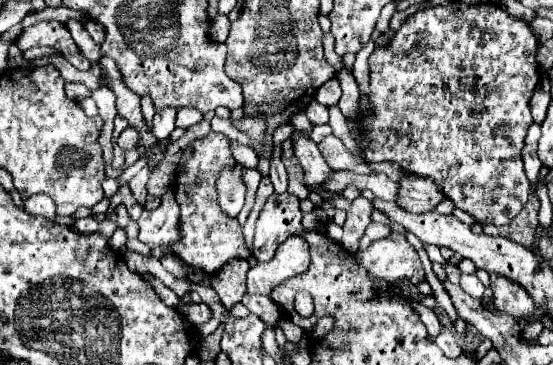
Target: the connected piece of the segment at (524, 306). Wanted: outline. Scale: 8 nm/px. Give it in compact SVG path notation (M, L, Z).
M490 274L490 282L492 282L490 288L494 292L496 310L506 312L516 320L522 320L534 310L534 300L528 296L524 288L520 288L520 284L510 282L508 278L498 274Z

